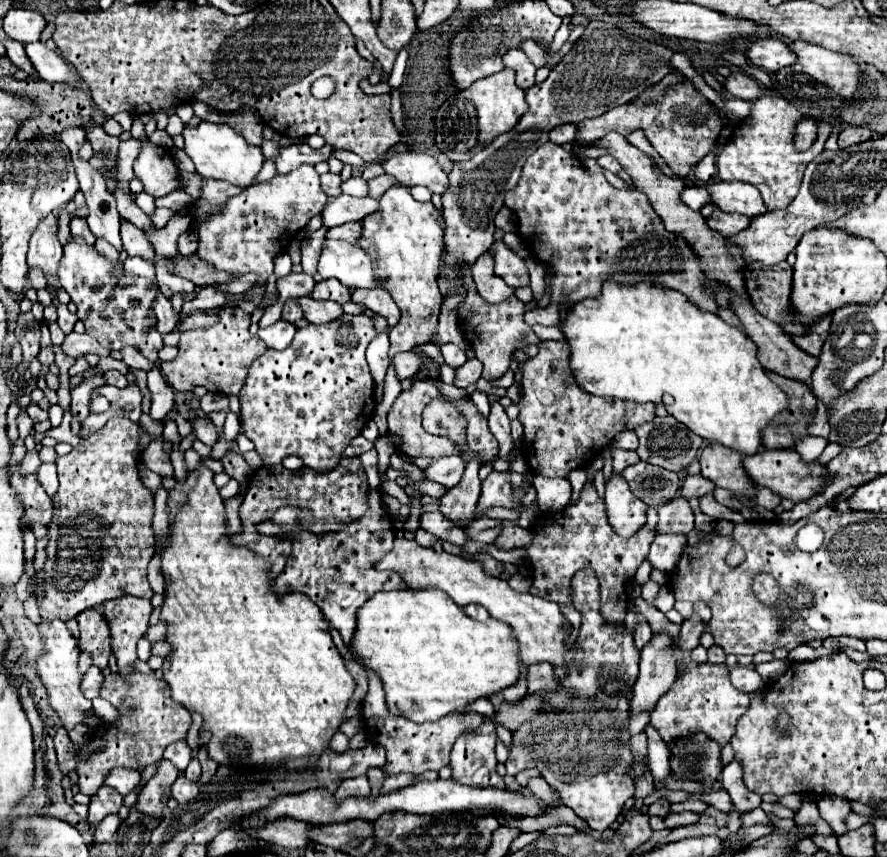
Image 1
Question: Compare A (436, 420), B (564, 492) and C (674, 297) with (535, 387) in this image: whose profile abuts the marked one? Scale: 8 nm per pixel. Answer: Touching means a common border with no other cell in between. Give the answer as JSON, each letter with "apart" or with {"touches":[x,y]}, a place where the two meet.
{"A":"apart","B":{"touches":[547,476]},"C":{"touches":[596,394]}}

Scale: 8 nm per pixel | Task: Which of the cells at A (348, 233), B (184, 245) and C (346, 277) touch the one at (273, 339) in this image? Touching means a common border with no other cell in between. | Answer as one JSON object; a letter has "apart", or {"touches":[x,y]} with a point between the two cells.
{"A":"apart","B":"apart","C":"apart"}

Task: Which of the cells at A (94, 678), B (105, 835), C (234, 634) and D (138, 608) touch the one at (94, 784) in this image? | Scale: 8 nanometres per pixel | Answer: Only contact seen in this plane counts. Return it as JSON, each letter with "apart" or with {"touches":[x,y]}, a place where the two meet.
{"A":{"touches":[100,686]},"B":"apart","C":{"touches":[173,699]},"D":{"touches":[125,677]}}

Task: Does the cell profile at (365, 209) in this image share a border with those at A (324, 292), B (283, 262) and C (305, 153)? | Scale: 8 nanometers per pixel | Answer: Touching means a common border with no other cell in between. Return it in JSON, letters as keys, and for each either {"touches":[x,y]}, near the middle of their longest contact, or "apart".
{"A":"apart","B":"apart","C":"apart"}

